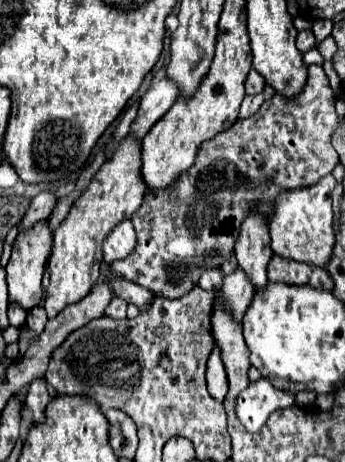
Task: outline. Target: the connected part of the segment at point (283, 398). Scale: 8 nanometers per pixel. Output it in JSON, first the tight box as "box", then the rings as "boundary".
{"box":[236,378,296,432],"boundary":[[[260,378],[238,396],[236,414],[248,432],[258,432],[274,410],[294,406],[294,398],[296,394],[288,390],[276,390],[268,378]]]}

